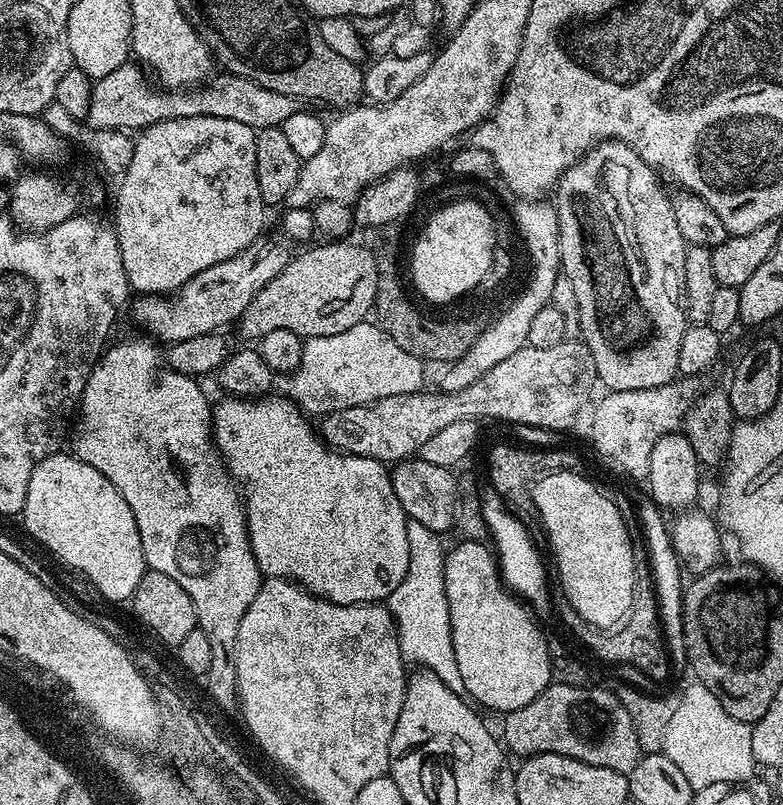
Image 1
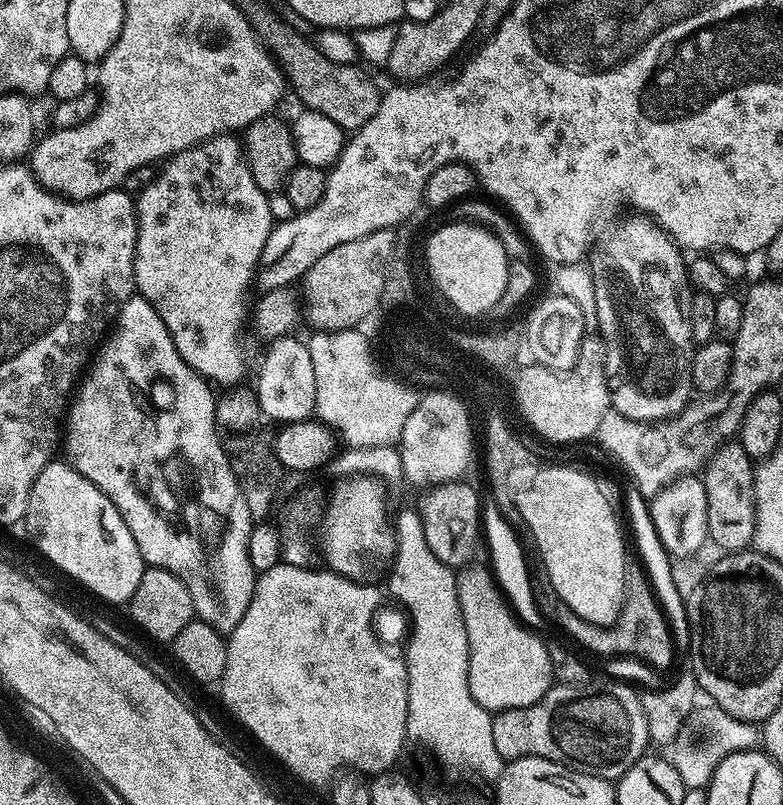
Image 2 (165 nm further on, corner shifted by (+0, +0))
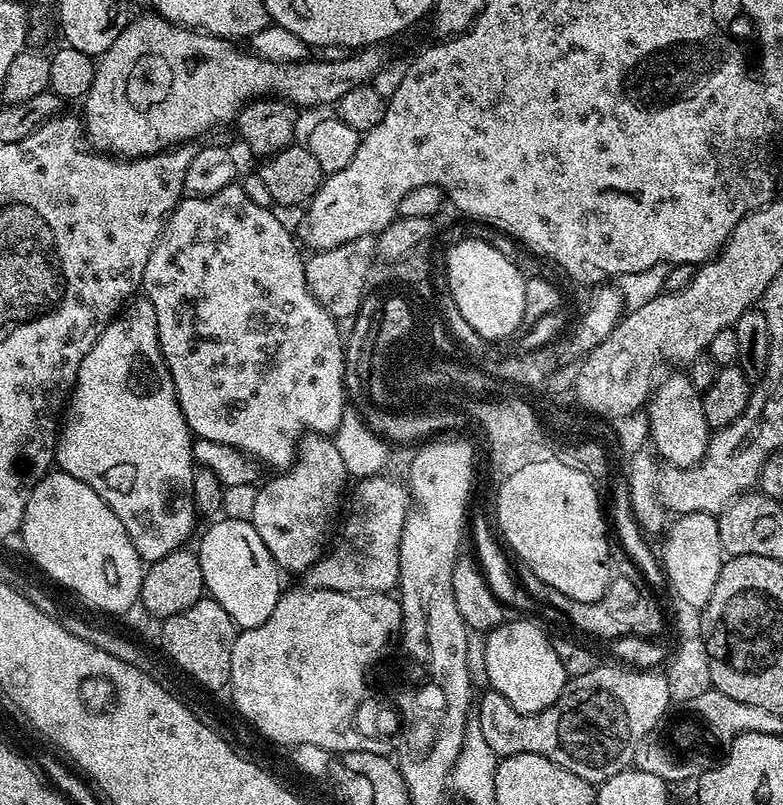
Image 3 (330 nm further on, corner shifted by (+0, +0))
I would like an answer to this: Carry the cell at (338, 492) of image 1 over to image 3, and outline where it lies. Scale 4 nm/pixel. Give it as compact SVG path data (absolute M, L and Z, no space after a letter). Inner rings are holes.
M227 518L224 521L209 523L207 527L204 537L200 540L200 548L198 547L207 595L217 600L222 610L226 610L226 614L230 614L237 629L262 626L262 622L266 622L266 618L274 614L274 606L278 606L280 601L282 569L271 557L251 519Z

